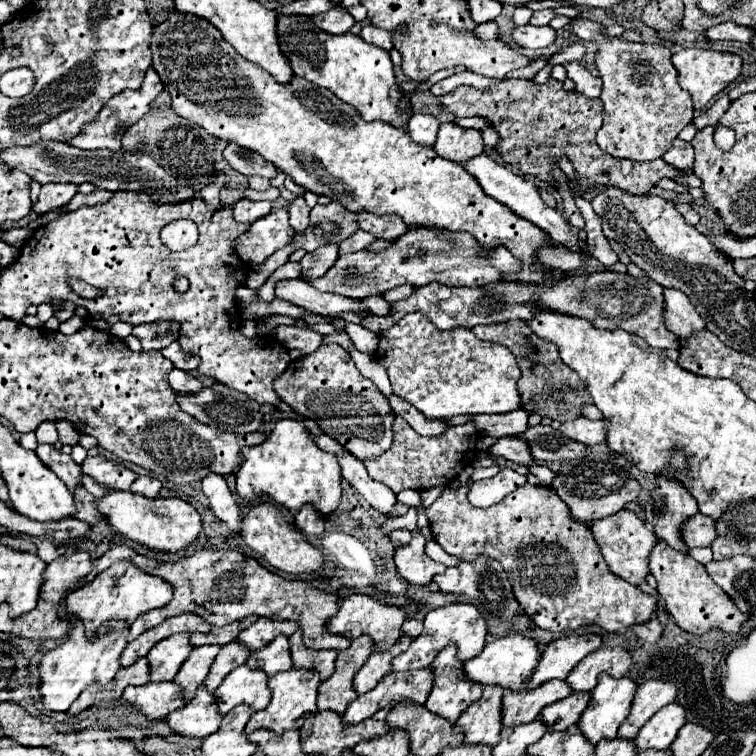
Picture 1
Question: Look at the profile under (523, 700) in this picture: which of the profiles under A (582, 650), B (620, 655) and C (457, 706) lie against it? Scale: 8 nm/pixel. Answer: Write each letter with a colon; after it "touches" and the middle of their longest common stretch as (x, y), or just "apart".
A: touches (546, 681)
B: touches (568, 685)
C: apart

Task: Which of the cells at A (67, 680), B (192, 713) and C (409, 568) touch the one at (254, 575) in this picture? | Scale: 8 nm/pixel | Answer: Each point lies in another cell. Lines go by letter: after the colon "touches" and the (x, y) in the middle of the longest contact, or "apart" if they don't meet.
A: touches (129, 632)
B: apart
C: apart

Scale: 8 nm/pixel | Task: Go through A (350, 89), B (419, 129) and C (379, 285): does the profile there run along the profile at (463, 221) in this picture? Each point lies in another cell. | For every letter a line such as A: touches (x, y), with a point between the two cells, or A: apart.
A: touches (348, 103)
B: touches (416, 142)
C: touches (478, 243)

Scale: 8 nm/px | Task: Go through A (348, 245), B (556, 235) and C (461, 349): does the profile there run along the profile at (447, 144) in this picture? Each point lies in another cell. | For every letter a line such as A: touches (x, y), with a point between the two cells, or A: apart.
A: apart
B: touches (472, 156)
C: apart

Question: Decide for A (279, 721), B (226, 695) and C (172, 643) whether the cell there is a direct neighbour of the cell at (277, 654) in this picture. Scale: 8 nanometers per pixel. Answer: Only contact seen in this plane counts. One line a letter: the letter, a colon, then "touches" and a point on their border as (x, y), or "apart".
A: touches (280, 671)
B: touches (257, 668)
C: apart

